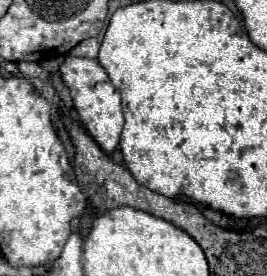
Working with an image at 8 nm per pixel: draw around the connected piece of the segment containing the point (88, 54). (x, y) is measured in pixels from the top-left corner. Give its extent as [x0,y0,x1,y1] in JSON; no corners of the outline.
[69,38,99,58]

